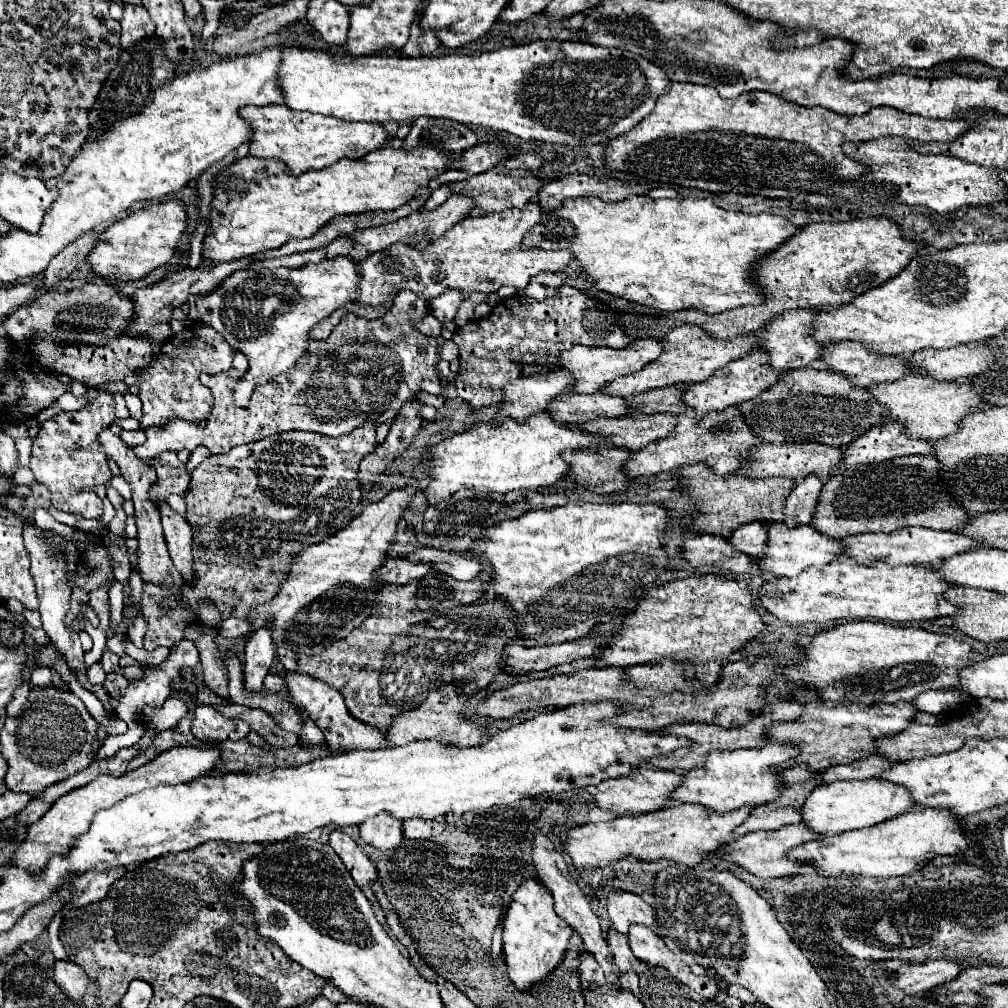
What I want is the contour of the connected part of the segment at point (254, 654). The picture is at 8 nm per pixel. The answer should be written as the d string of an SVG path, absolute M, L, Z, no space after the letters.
M272 625L252 631L244 651L244 681L250 691L262 691L262 681L274 663L274 655L276 643L272 639Z

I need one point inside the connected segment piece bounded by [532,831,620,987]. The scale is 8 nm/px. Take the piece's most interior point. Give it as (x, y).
(569, 902)

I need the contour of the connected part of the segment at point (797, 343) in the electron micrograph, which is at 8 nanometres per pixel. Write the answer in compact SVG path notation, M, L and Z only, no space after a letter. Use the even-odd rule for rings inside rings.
M792 309L784 311L780 317L776 317L772 323L768 323L764 329L760 329L760 345L770 353L770 365L788 371L788 369L798 369L798 367L808 367L812 361L820 359L820 351L824 345L820 345L812 331L814 331L814 321L818 319L820 311L818 309Z

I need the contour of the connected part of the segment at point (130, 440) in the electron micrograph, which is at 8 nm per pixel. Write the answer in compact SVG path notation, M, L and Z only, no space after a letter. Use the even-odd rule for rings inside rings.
M138 429L138 431L122 431L122 433L120 433L120 437L122 437L130 447L140 445L140 443L144 443L144 441L146 441L146 435L144 435L144 431L142 431L142 429Z

